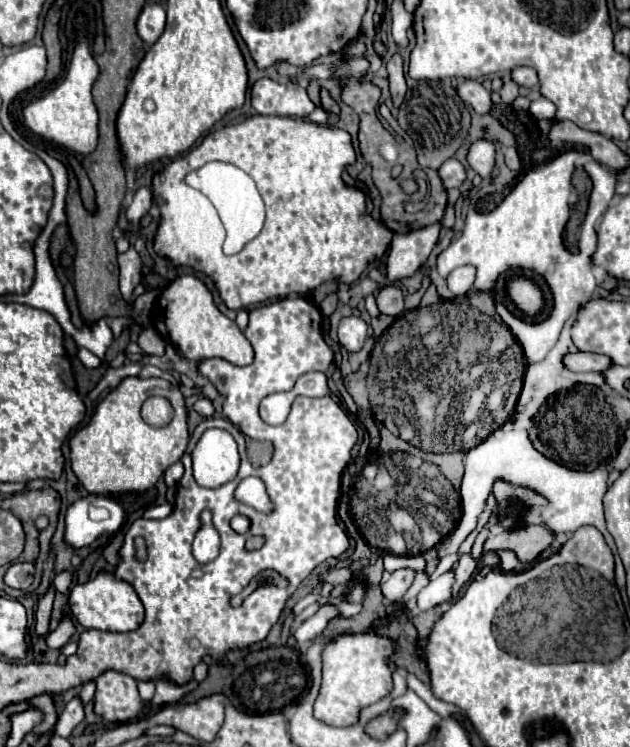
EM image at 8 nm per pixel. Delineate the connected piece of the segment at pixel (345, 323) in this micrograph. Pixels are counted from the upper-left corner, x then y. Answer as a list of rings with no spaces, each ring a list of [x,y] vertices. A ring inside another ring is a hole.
[[[354,315],[342,319],[338,329],[338,341],[348,351],[348,355],[358,353],[366,341],[366,323]]]

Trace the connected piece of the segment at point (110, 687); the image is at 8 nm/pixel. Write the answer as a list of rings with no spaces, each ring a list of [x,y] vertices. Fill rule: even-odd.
[[[104,671],[96,679],[94,713],[108,723],[126,723],[138,717],[142,699],[138,695],[136,679],[118,671]]]

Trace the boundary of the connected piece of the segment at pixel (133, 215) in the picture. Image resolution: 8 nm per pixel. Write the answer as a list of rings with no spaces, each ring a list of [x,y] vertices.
[[[140,187],[134,193],[130,205],[126,207],[126,219],[130,223],[136,223],[136,221],[140,221],[150,211],[150,207],[152,207],[152,193],[150,193],[148,187]]]

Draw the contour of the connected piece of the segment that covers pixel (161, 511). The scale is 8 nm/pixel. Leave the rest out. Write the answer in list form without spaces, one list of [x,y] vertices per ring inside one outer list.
[[[165,502],[159,505],[153,505],[148,507],[146,511],[144,511],[144,518],[146,519],[163,519],[170,515],[173,510],[173,505]]]

